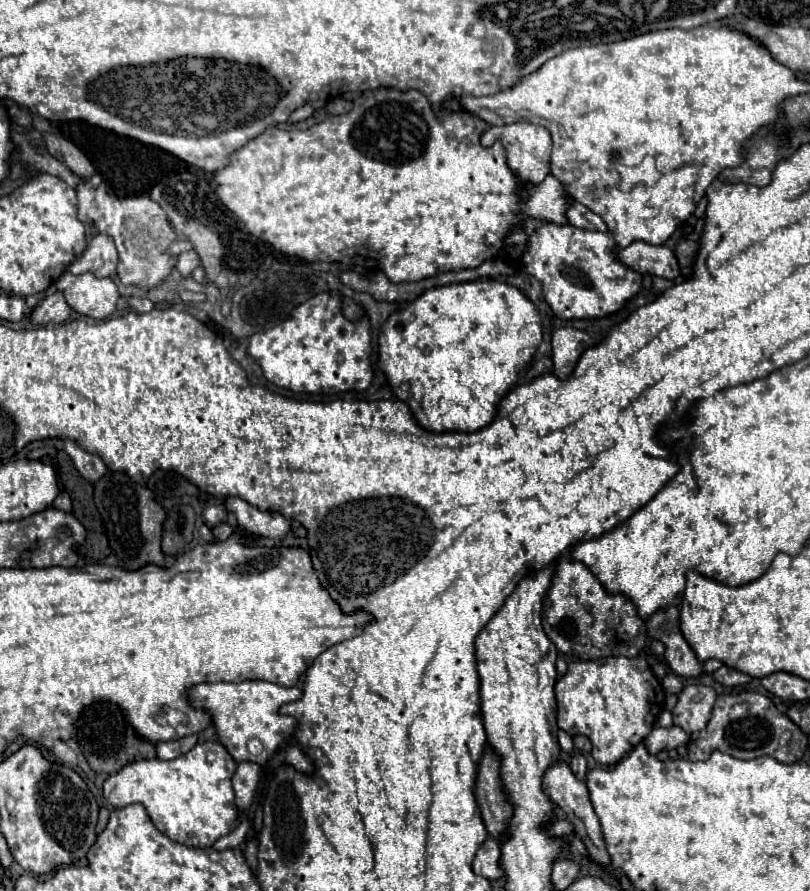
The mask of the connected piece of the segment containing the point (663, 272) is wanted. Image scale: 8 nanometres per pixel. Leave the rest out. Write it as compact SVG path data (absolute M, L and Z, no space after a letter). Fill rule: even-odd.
M632 242L628 248L616 248L616 258L640 274L654 274L662 278L676 278L680 274L678 260L666 246Z

